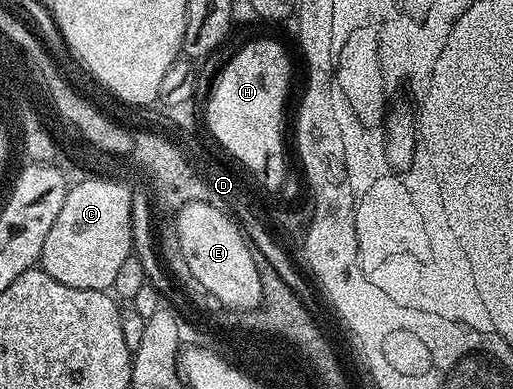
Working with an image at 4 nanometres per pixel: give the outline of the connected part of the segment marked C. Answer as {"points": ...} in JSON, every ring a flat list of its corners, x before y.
{"points":[[85,177,82,183,68,188,63,207,55,223,48,230,47,239,43,242,43,249,39,260,42,271,46,271,55,281,63,285,71,285,71,289,95,289,109,291,115,281,123,261,134,254,132,237,132,197,133,192,127,186,116,183,113,177]]}

